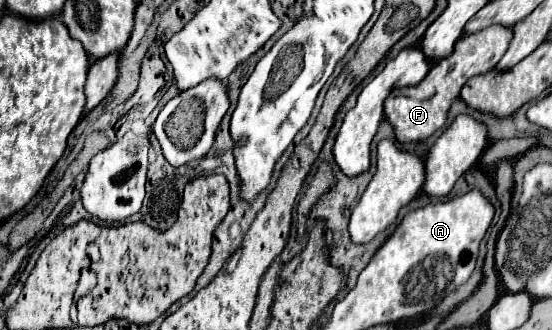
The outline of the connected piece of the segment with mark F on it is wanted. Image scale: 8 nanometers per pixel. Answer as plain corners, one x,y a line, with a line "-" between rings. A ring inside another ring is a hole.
493,25
493,27
473,33
473,35
461,35
459,41
455,43
453,53
449,57
437,61
419,85
391,91
385,99
383,113
385,113
385,119
393,125
395,139
399,143
421,141
421,139
427,139
429,135
433,135
437,129
441,129
445,125
451,103
459,97
461,87
471,77
491,71
497,65
497,61
505,55
511,39
513,39
511,29
507,29
503,25

